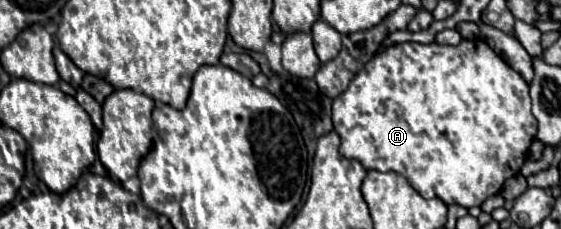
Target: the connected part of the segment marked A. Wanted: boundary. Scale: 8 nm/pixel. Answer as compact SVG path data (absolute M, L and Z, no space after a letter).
M463 40L457 46L445 46L437 42L431 44L405 42L405 44L395 44L385 48L381 54L373 56L373 60L369 60L369 64L365 64L365 68L351 80L349 88L333 100L333 126L335 132L341 136L341 154L345 158L359 160L367 170L399 172L409 180L409 184L423 198L437 196L445 204L459 204L463 208L481 206L489 196L499 194L505 180L519 174L521 166L525 164L527 150L537 134L537 120L531 112L531 96L529 96L527 82L521 80L521 76L517 76L517 72L513 72L513 68L509 68L509 64L505 64L505 60L501 60L501 56L497 56L497 52L493 52L493 48L485 44L485 40Z

